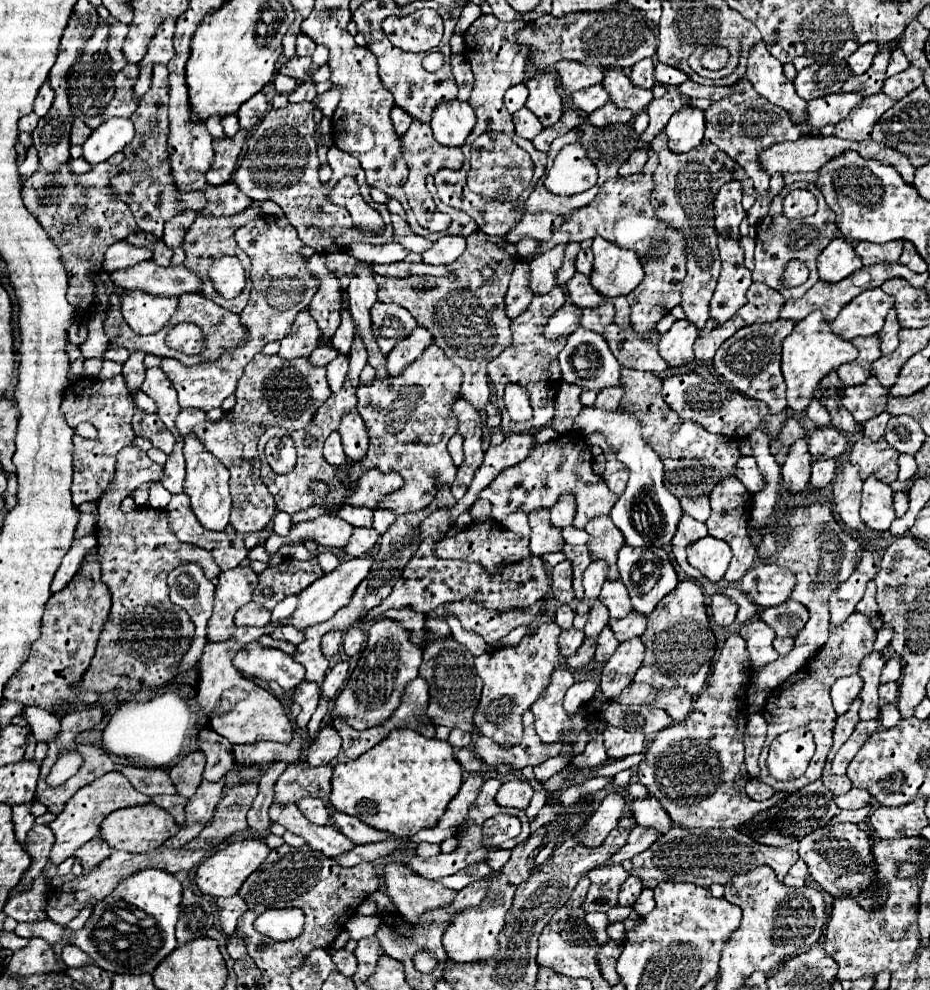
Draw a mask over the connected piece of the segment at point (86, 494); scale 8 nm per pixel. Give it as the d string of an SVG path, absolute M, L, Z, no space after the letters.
M117 375L107 381L99 379L79 379L77 383L81 385L71 385L65 391L65 399L61 405L61 411L65 413L67 423L75 429L79 421L89 421L95 423L97 437L95 439L83 439L79 435L73 435L73 445L75 445L75 455L73 455L73 505L79 507L85 501L99 501L101 493L109 485L109 481L115 475L115 455L131 445L135 433L131 429L131 417L135 413L135 403L131 401L131 395L125 387L123 375Z

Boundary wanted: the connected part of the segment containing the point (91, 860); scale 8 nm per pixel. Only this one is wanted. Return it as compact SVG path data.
M99 837L91 839L89 843L85 843L81 849L75 851L75 857L79 857L81 865L83 865L83 875L93 871L105 857L111 855L111 849L105 845L105 841L101 841Z

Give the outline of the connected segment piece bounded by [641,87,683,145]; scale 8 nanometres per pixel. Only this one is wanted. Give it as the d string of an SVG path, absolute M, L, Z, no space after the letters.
M671 87L671 91L667 91L665 97L653 99L653 101L649 103L649 107L647 107L647 113L649 113L651 121L649 121L649 127L647 127L647 129L643 131L643 135L641 135L641 141L643 141L645 145L651 145L653 137L657 137L657 135L665 129L669 117L671 117L677 109L681 109L681 105L683 105L683 97L679 95L679 91L675 91L675 87Z

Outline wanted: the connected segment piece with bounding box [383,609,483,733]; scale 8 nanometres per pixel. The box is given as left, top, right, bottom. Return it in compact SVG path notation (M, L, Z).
M407 609L401 611L387 611L383 615L385 619L391 621L401 621L401 625L405 625L405 629L409 629L413 641L417 641L417 645L425 647L423 649L423 663L421 663L421 677L429 683L429 707L427 707L427 717L435 723L435 725L445 725L445 727L457 727L463 731L473 731L473 713L479 705L479 697L481 697L481 689L483 689L483 681L477 675L475 667L473 667L473 655L455 639L443 639L443 641L425 641L425 615L423 613L409 613Z

